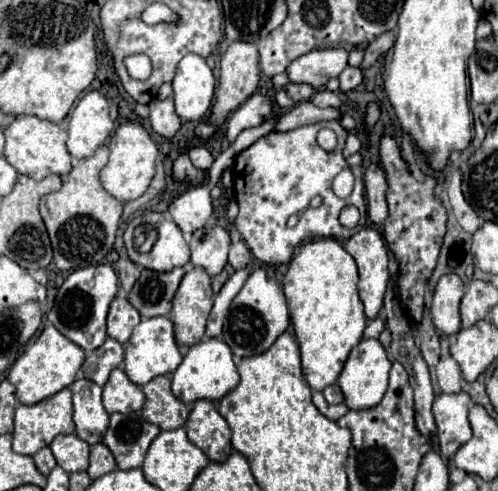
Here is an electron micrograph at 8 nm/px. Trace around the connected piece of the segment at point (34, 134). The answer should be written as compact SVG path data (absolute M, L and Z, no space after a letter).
M18 116L6 130L6 146L4 146L4 158L24 176L30 176L34 180L42 180L48 174L58 174L64 176L70 172L72 168L72 158L66 150L66 140L68 140L68 132L50 122L50 120L42 120L36 116Z

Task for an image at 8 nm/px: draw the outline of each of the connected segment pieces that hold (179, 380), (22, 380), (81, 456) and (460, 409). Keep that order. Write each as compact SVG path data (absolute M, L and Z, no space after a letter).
M210 338L206 342L198 342L190 346L182 364L172 374L172 394L184 404L192 404L196 400L222 400L230 390L238 386L238 372L232 360L232 350L226 342L218 338Z
M48 324L40 336L26 346L26 350L18 356L18 360L10 366L6 380L16 388L16 398L20 404L36 404L48 396L54 396L62 388L68 388L84 362L86 352L76 346L72 340L62 336L52 324Z
M60 434L54 438L54 442L50 444L52 454L58 462L58 466L62 470L66 470L68 474L74 472L82 472L88 468L88 450L90 446L76 438L76 434Z
M438 394L432 406L432 414L436 420L436 440L442 456L452 458L456 448L472 438L472 430L468 424L468 408L470 394Z

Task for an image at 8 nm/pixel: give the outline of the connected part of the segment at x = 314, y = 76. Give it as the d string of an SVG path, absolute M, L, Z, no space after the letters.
M326 48L324 52L308 52L288 66L290 82L306 82L312 88L322 88L330 78L340 76L348 66L348 50Z

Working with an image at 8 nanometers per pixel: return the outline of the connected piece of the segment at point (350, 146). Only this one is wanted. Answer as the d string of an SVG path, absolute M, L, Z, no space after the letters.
M349 133L343 150L344 157L347 158L352 154L357 153L358 150L361 150L362 146L363 144L357 135Z

